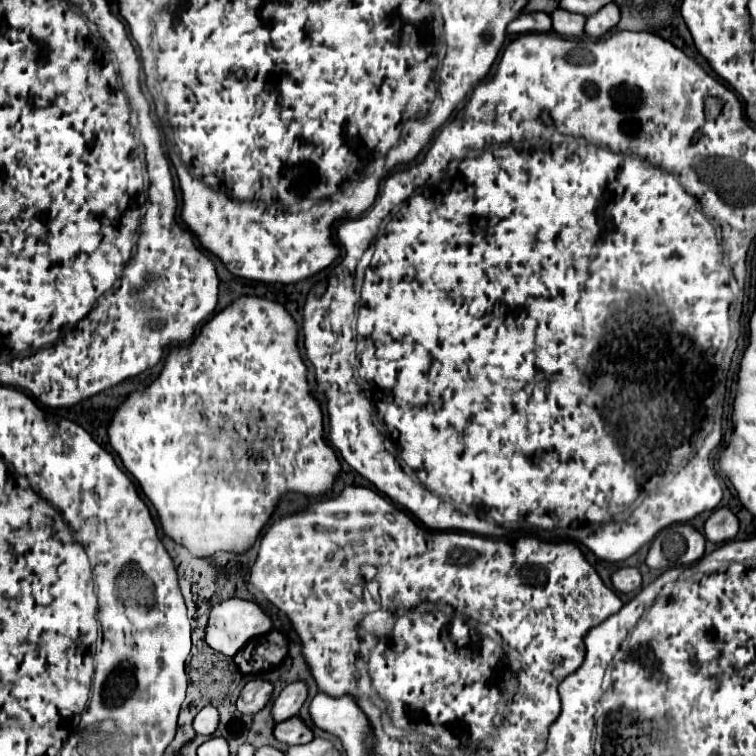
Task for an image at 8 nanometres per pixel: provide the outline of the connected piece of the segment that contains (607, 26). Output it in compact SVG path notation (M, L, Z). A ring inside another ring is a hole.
M610 3L610 5L602 7L602 11L588 17L586 35L594 37L594 39L600 39L604 33L614 29L618 25L618 21L620 21L620 7Z

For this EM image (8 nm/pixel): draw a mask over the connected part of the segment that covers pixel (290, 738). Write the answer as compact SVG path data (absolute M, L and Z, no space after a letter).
M290 717L278 723L274 729L274 735L278 741L288 743L288 745L302 745L314 739L314 731L300 717Z

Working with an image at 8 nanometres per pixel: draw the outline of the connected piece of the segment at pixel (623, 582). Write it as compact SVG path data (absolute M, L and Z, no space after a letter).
M622 567L612 573L612 585L620 593L632 593L642 587L642 577L636 567Z

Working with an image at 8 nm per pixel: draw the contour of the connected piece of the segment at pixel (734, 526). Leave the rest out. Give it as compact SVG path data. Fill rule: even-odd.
M720 507L708 517L708 521L704 525L704 531L706 531L708 541L714 541L714 543L730 541L738 533L738 519L730 509Z

